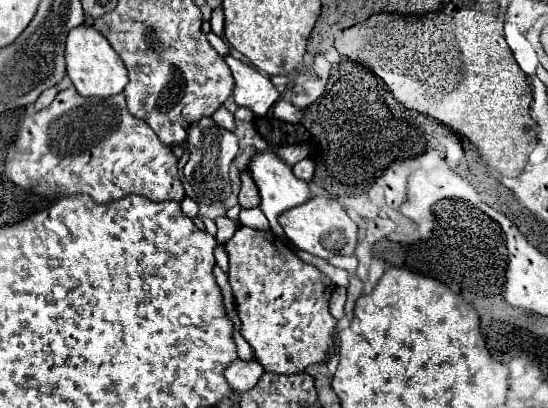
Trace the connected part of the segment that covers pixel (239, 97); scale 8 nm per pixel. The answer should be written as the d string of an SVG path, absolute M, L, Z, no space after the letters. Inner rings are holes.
M225 56L225 62L231 68L231 74L235 78L233 98L235 98L237 106L251 108L257 116L265 116L265 112L279 98L279 92L271 84L269 76L255 72L251 66L247 66L245 62L241 62L233 56Z

